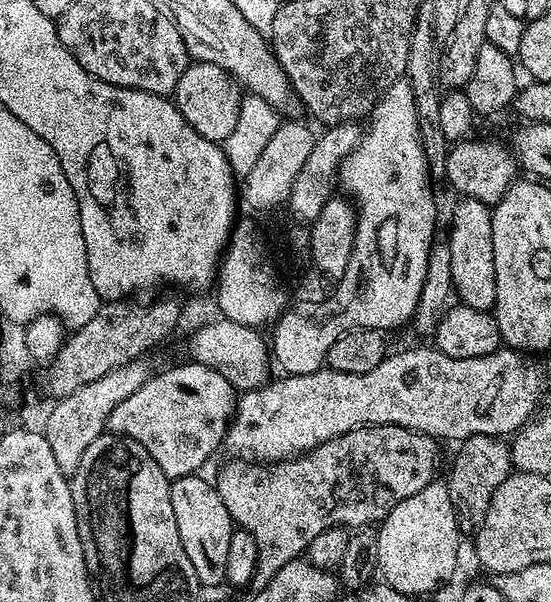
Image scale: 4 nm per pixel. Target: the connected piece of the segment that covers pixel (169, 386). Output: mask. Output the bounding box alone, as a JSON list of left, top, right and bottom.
[107,362,239,481]

